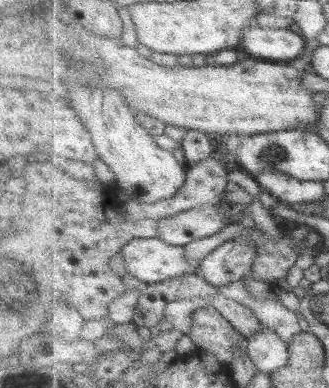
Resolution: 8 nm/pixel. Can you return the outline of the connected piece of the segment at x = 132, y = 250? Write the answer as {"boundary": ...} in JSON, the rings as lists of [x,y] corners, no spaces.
{"boundary":[[[161,237],[132,240],[122,251],[127,271],[143,285],[162,283],[188,273],[199,273],[188,261],[188,247],[170,245]]]}

